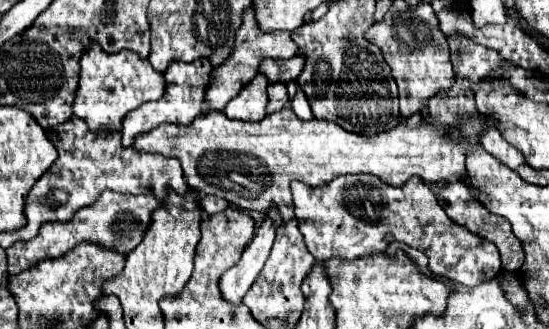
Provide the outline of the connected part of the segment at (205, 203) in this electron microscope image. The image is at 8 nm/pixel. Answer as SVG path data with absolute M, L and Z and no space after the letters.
M203 195L199 203L201 203L203 211L205 211L205 213L209 213L209 215L221 213L221 211L225 211L225 209L229 207L227 199L219 199L219 197L213 197L213 195Z

